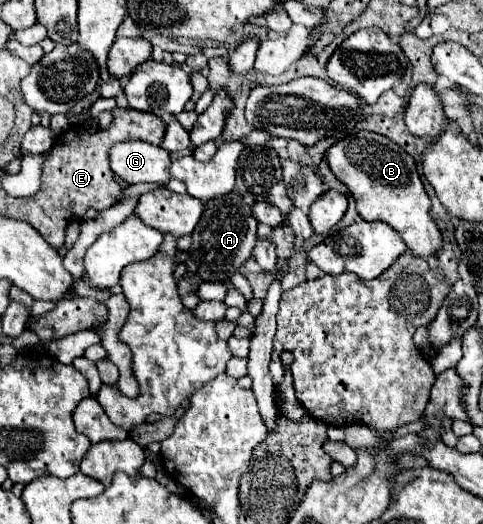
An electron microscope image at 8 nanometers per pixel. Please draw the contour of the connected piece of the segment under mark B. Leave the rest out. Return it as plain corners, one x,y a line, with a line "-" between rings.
361,131
355,137
349,135
335,143
327,151
327,159
333,173
349,187
357,211
365,221
383,221
391,225
409,251
423,259
437,255
443,249
441,231
429,215
431,201
419,179
415,159
403,147
383,135

